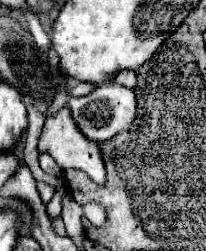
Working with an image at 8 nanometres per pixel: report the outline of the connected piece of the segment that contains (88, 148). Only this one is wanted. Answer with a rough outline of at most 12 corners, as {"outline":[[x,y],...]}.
{"outline":[[69,107],[45,119],[39,153],[61,169],[81,169],[99,185],[99,143],[83,137]]}

